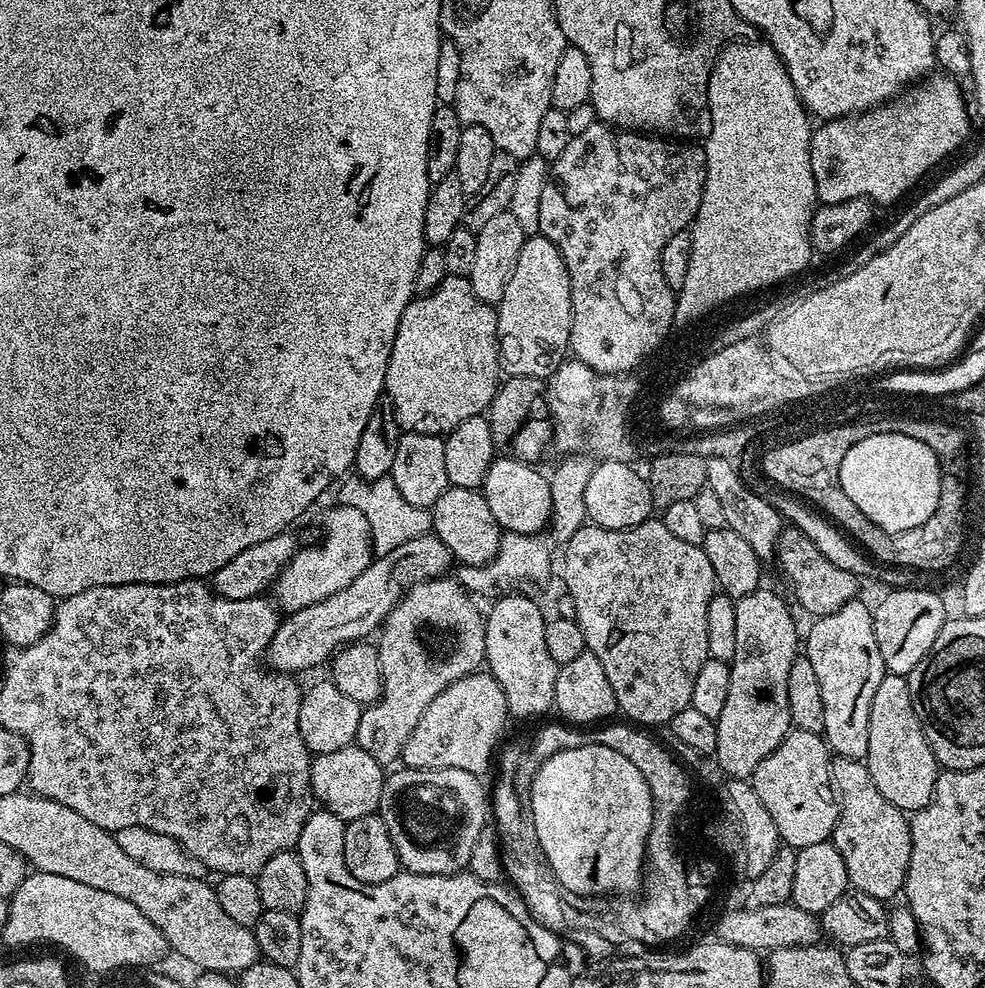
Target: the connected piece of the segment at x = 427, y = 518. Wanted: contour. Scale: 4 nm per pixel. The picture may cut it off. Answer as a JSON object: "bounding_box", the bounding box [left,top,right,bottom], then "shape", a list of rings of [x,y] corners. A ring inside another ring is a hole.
{"bounding_box":[337,476,431,556],"shape":[[[350,476],[339,483],[337,490],[337,503],[353,506],[366,515],[366,522],[370,525],[375,555],[385,556],[390,551],[396,550],[398,546],[405,545],[406,542],[413,541],[416,537],[431,533],[431,511],[427,508],[416,507],[406,501],[406,498],[402,498],[402,494],[399,493],[390,476],[376,480],[361,480],[360,477]]]}

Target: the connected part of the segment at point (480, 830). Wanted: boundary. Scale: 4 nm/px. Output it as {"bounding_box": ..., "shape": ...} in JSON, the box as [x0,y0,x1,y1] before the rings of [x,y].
{"bounding_box":[378,766,490,876],"shape":[[[400,766],[392,771],[384,778],[378,814],[386,822],[386,830],[390,830],[390,842],[394,842],[401,869],[439,876],[452,876],[455,872],[465,871],[478,838],[485,835],[484,823],[489,823],[490,820],[490,796],[486,791],[486,784],[484,788],[485,781],[466,770],[453,768]]]}

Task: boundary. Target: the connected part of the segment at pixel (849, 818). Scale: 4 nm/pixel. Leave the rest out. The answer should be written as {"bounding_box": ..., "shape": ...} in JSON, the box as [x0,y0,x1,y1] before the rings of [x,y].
{"bounding_box":[830,755,912,902],"shape":[[[833,755],[830,760],[832,783],[840,805],[840,817],[830,842],[846,862],[849,885],[870,898],[892,902],[904,891],[904,879],[910,866],[912,825],[909,817],[894,802],[886,802],[864,760]]]}

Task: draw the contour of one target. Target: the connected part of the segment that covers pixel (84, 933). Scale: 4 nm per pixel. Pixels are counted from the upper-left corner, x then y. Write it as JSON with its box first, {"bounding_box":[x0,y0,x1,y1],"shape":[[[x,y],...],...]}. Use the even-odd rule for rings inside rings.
{"bounding_box":[2,870,170,970],"shape":[[[35,870],[25,875],[16,893],[8,900],[8,917],[2,936],[8,944],[32,944],[35,940],[41,940],[44,946],[54,942],[65,944],[73,956],[88,960],[92,968],[112,968],[112,964],[120,964],[124,970],[131,970],[143,964],[156,964],[170,952],[162,930],[158,930],[158,926],[154,926],[154,922],[150,922],[150,918],[146,918],[134,902],[126,902],[126,898],[118,898],[118,894],[106,894],[106,890],[94,890],[94,886],[74,882],[74,878],[62,878],[62,874]]]}

